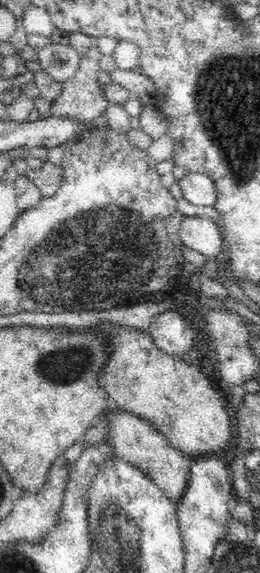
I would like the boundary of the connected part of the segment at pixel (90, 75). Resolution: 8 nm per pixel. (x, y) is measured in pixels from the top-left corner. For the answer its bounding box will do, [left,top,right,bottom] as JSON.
[51,45,109,126]

